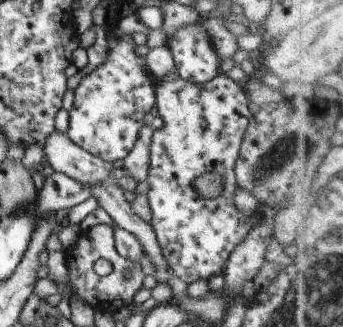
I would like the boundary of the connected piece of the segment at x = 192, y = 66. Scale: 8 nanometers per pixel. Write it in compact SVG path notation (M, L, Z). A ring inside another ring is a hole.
M200 21L181 27L167 38L167 48L171 53L176 76L182 81L191 84L205 84L212 81L212 78L219 76L221 59L211 46L207 31L203 28Z

